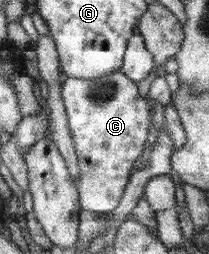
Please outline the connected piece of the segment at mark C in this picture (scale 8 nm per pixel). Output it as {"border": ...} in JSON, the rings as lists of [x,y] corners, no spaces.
{"border":[[[119,70],[96,79],[66,77],[60,83],[67,127],[80,173],[74,183],[79,207],[93,214],[105,215],[116,208],[130,178],[132,164],[146,142],[151,122],[147,97],[140,97],[136,83]]]}

